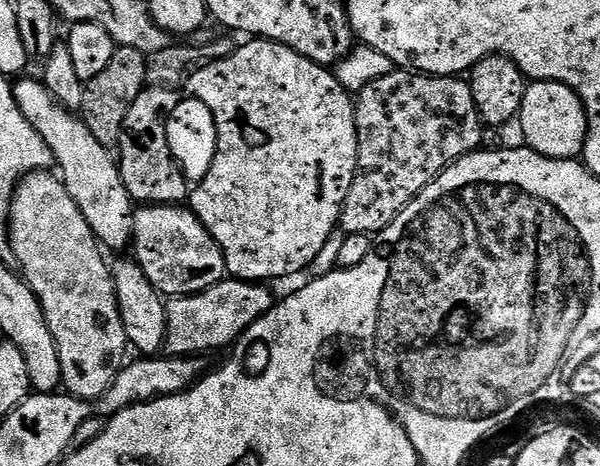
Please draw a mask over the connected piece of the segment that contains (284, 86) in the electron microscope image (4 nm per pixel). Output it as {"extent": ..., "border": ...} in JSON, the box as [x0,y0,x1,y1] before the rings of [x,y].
{"extent":[184,37,358,281],"border":[[[257,37],[246,41],[246,44],[243,42],[230,57],[205,64],[187,75],[184,91],[189,98],[202,101],[215,117],[218,138],[215,156],[207,175],[189,192],[188,207],[220,245],[227,272],[233,278],[247,281],[271,281],[270,279],[286,279],[289,275],[300,274],[325,249],[334,227],[336,231],[339,226],[342,206],[352,189],[354,175],[358,172],[358,138],[354,120],[354,99],[351,92],[342,88],[333,70],[321,67],[319,63],[314,63],[308,57],[296,53],[291,47],[285,47],[282,43],[273,43],[271,39]]]}

